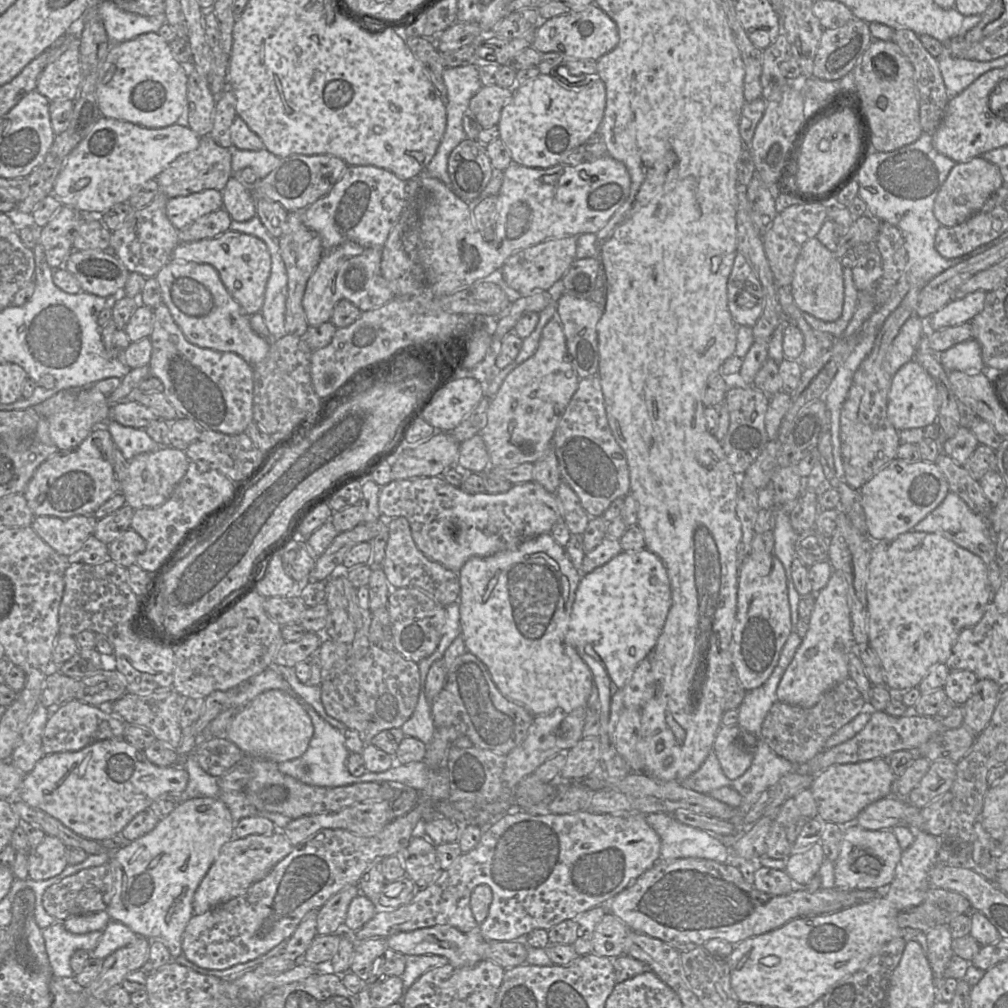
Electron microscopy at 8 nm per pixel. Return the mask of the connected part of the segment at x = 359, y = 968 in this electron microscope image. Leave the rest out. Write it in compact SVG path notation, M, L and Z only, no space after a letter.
M370 938L356 942L350 971L364 982L370 976L374 961L389 949L387 938Z

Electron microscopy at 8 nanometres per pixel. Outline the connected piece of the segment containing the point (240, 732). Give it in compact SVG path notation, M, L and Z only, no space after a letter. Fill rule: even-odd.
M272 689L259 694L237 711L226 738L237 745L245 756L271 760L278 764L302 756L313 734L312 721L298 698L282 690Z

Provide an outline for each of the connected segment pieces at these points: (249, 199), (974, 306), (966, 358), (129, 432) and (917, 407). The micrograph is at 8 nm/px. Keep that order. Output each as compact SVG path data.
M231 177L226 186L221 190L222 192L222 197L223 197L223 207L231 216L231 218L235 221L247 221L251 219L253 216L257 214L256 212L256 200L254 199L251 191L248 189L246 185L251 185L251 184L243 184L240 180L237 180L235 177Z
M976 291L962 298L952 300L925 319L927 329L936 331L970 322L983 310L986 293L985 291Z
M975 339L960 342L939 353L939 359L948 373L962 371L973 375L985 368L981 346Z
M109 420L104 426L106 426L115 445L127 460L131 460L140 453L155 452L163 447L155 442L144 428L124 426L113 420Z
M915 359L904 364L892 377L888 392L887 414L898 432L905 429L923 428L936 423L938 390L933 378Z

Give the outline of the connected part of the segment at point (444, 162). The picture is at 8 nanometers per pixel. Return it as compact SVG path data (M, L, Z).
M471 65L445 68L443 72L443 80L447 88L446 129L439 147L427 166L425 173L439 179L451 188L452 184L448 173L448 158L453 149L463 140L467 139L467 135L463 129L464 114L469 110L470 100L481 89L482 83L479 78L478 67Z

